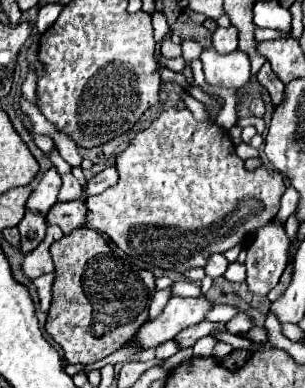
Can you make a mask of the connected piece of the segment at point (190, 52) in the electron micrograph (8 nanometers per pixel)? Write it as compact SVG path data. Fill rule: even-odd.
M187 39L187 41L183 41L181 43L181 47L183 47L183 59L189 63L189 61L193 61L193 59L199 59L199 55L201 55L201 45L195 41L195 39Z

